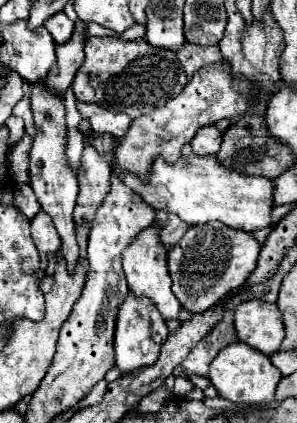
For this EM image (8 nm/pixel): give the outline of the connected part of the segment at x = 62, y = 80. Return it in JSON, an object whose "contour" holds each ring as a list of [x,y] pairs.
{"contour":[[[78,19],[76,21],[76,29],[70,41],[56,45],[56,67],[52,67],[52,71],[46,77],[46,85],[56,93],[56,95],[64,95],[66,89],[70,87],[80,63],[84,61],[84,33],[82,33],[84,23]]]}

